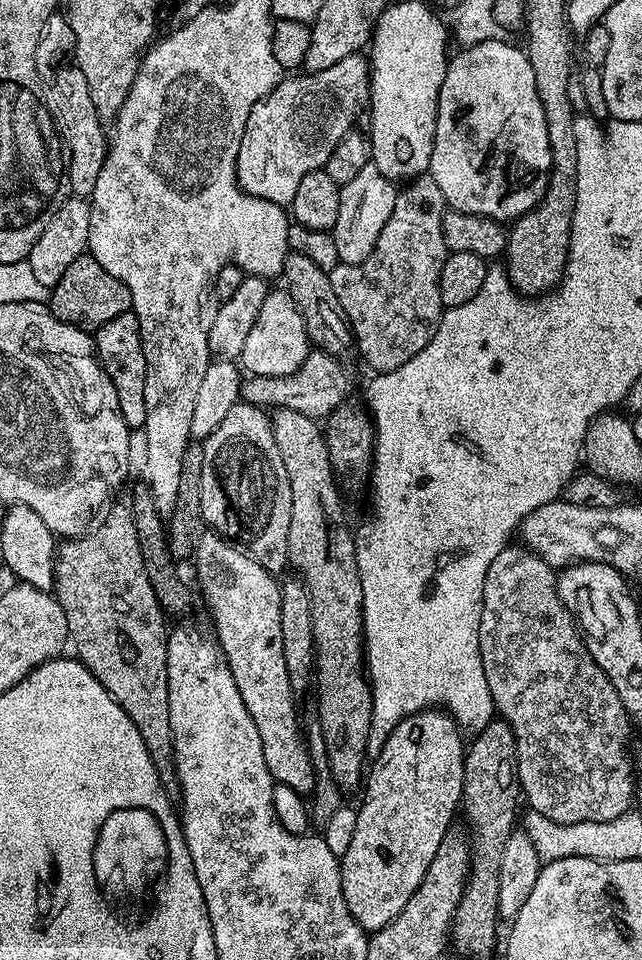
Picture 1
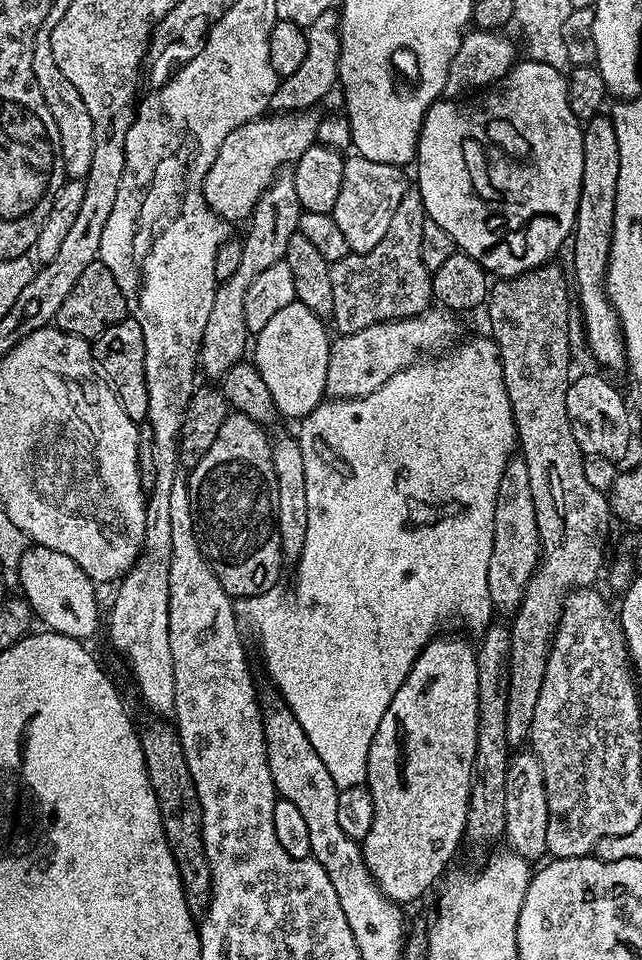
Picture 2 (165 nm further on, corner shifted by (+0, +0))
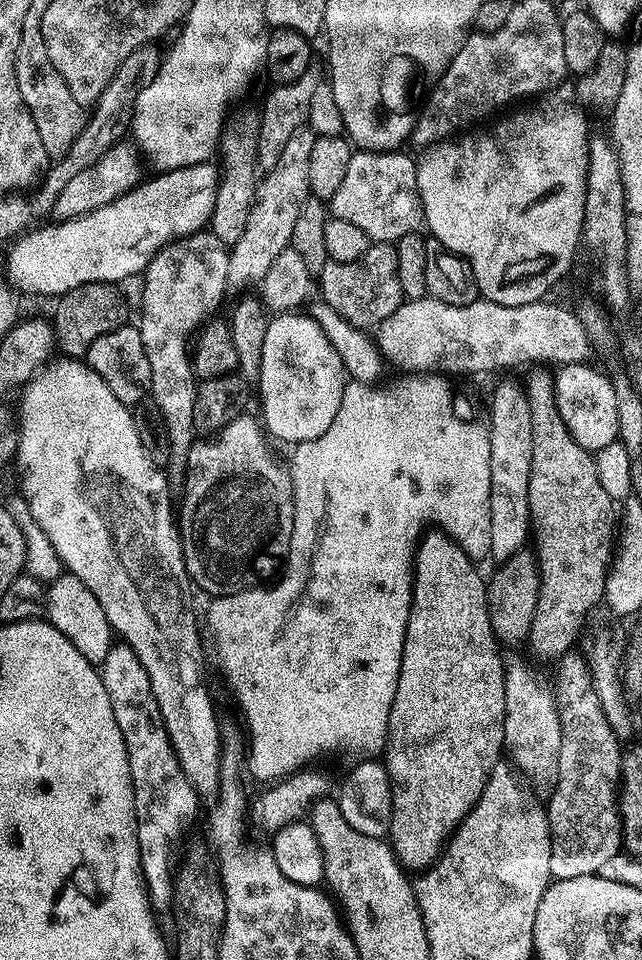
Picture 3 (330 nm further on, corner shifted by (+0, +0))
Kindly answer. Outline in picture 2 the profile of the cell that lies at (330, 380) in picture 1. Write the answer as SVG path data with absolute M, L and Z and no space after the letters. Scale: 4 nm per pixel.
M430 306L422 314L405 320L387 320L349 336L337 335L331 341L330 362L326 366L326 393L337 400L353 400L374 394L382 382L390 382L396 372L404 372L429 354L444 354L448 343L460 332L457 313Z

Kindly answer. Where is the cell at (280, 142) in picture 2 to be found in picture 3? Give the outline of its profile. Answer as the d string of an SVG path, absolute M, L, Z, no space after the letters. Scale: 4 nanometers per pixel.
M205 162L192 164L188 168L175 168L172 172L160 172L153 180L145 179L126 195L90 214L79 216L76 220L57 223L56 229L37 227L21 235L11 245L13 248L8 256L7 279L21 293L33 292L36 296L59 298L83 284L93 284L99 280L110 284L121 282L120 280L126 279L127 276L139 277L158 254L158 250L166 247L171 240L194 235L211 221L218 183L218 168L214 165L215 163Z

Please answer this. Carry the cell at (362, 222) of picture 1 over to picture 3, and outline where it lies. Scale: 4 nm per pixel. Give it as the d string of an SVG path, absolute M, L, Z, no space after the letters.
M367 150L353 151L350 166L346 166L346 178L342 178L342 186L338 186L338 194L330 201L331 215L350 222L366 234L372 242L395 242L401 240L407 232L413 231L422 220L420 192L416 188L415 159L404 153L404 150L391 152L369 152Z

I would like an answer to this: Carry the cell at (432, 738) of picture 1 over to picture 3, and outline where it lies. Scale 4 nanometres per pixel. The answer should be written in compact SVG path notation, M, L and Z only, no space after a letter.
M439 530L429 531L420 537L416 546L414 557L414 575L412 578L412 605L410 606L410 618L406 622L406 638L402 646L402 662L398 674L398 690L394 694L394 702L390 710L390 722L388 723L388 743L384 746L382 763L388 772L392 783L392 813L390 814L390 830L387 839L392 846L392 852L400 861L401 868L405 870L427 870L440 858L451 835L460 827L460 824L470 814L470 810L478 802L478 798L484 793L488 784L488 773L501 763L504 747L504 673L506 660L500 657L501 645L496 643L496 635L490 626L490 614L488 613L488 585L485 577L480 577L477 565L467 554L460 549L459 544Z

